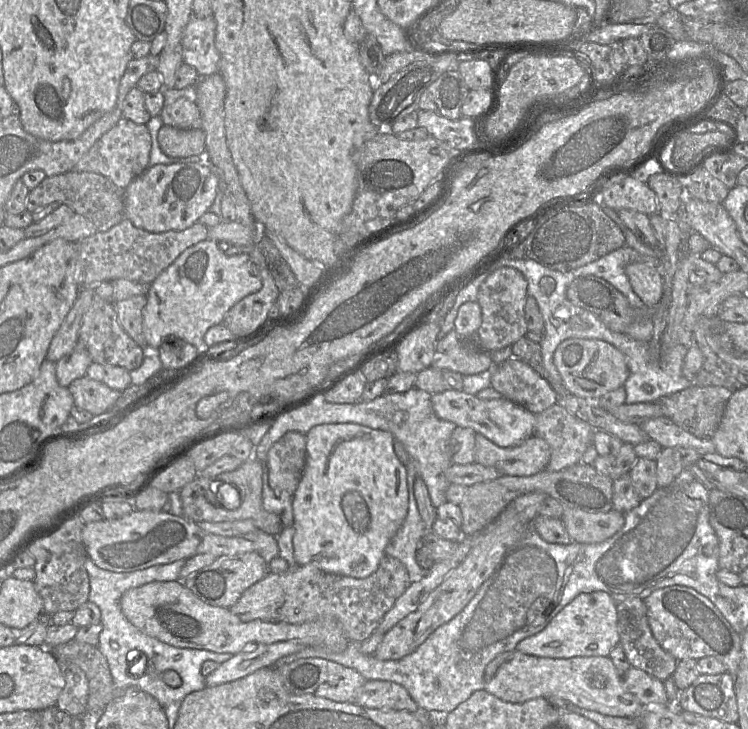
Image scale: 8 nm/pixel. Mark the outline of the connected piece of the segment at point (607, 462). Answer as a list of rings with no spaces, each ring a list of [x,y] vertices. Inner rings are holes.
[[[623,443],[617,454],[597,455],[591,465],[597,472],[615,481],[629,474],[637,459],[635,446]]]

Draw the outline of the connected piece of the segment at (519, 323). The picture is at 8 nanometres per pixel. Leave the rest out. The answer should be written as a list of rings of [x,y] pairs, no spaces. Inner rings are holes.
[[[502,266],[492,271],[481,284],[478,303],[482,311],[482,323],[477,337],[483,349],[495,352],[512,346],[528,333],[525,318],[525,304],[528,297],[528,283],[524,275],[515,268]]]

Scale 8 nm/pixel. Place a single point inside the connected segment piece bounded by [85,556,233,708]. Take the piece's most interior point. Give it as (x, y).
(137, 661)

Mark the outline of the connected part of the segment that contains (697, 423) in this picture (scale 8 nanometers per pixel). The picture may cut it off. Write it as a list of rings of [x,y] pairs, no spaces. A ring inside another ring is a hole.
[[[692,384],[684,390],[660,398],[657,404],[662,408],[665,417],[684,430],[699,438],[712,438],[721,423],[731,394],[732,391],[725,387]]]

